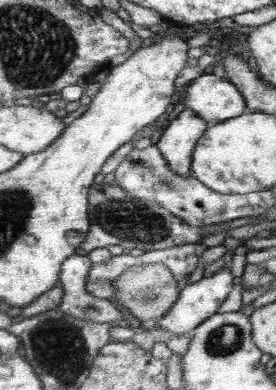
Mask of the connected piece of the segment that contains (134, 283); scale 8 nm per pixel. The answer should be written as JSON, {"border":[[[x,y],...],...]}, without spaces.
{"border":[[[163,264],[136,266],[116,280],[113,300],[124,306],[143,324],[156,322],[170,312],[180,297],[179,284],[175,275]]]}

